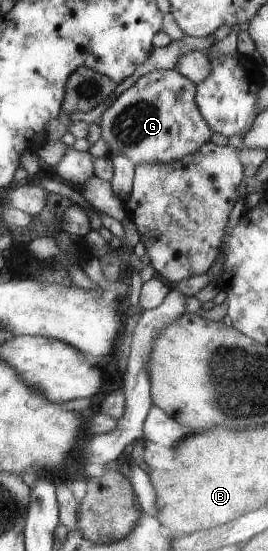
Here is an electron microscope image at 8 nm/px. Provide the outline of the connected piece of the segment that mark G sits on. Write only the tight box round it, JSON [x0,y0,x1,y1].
[99,69,214,166]

